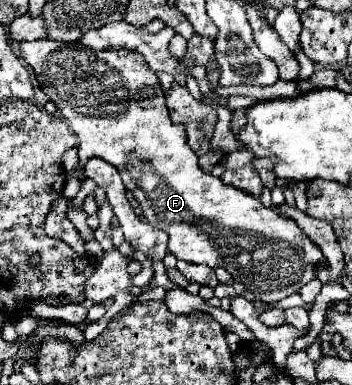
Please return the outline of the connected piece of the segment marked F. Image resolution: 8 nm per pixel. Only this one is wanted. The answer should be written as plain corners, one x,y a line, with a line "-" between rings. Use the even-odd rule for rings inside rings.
53,40
23,42
19,44
19,50
25,62
33,68
41,90
57,104
69,128
79,138
79,164
85,166
91,156
99,156
113,164
127,190
133,192
143,208
143,216
149,224
155,224
155,228
169,236
167,248
177,260
207,264
211,268
221,266
263,302
283,300
317,276
317,266
323,260
323,254
293,220
279,216
273,208
265,208
259,198
225,186
219,178
205,174
199,168
197,154
187,143
185,127
171,121
159,78
147,68
147,62
141,56
119,50
91,50
81,44

